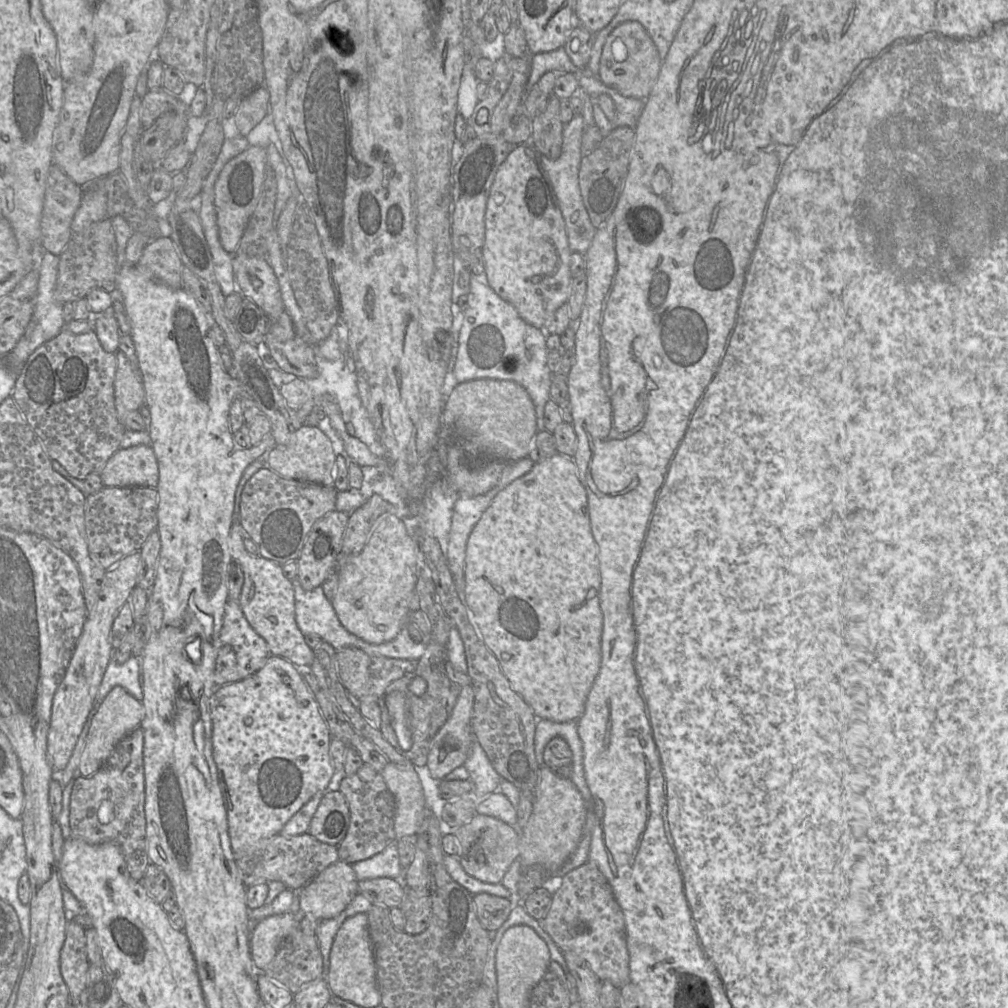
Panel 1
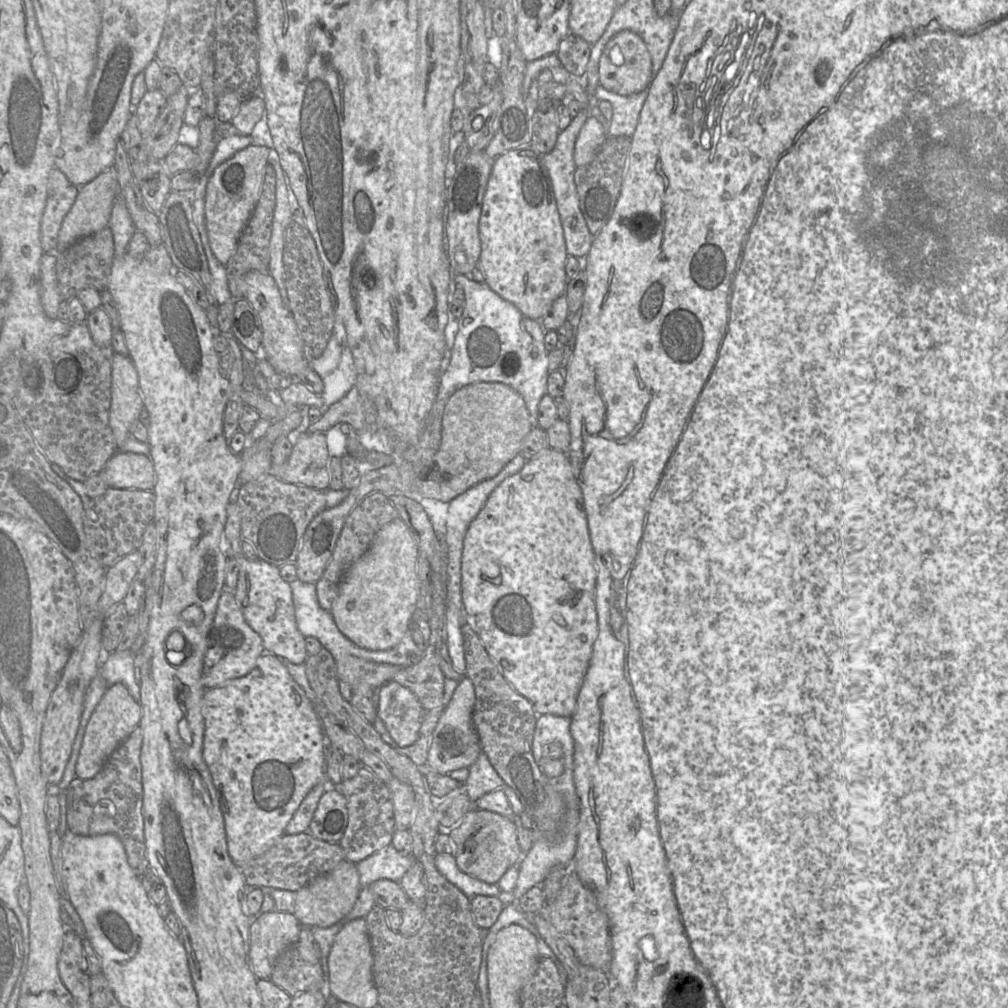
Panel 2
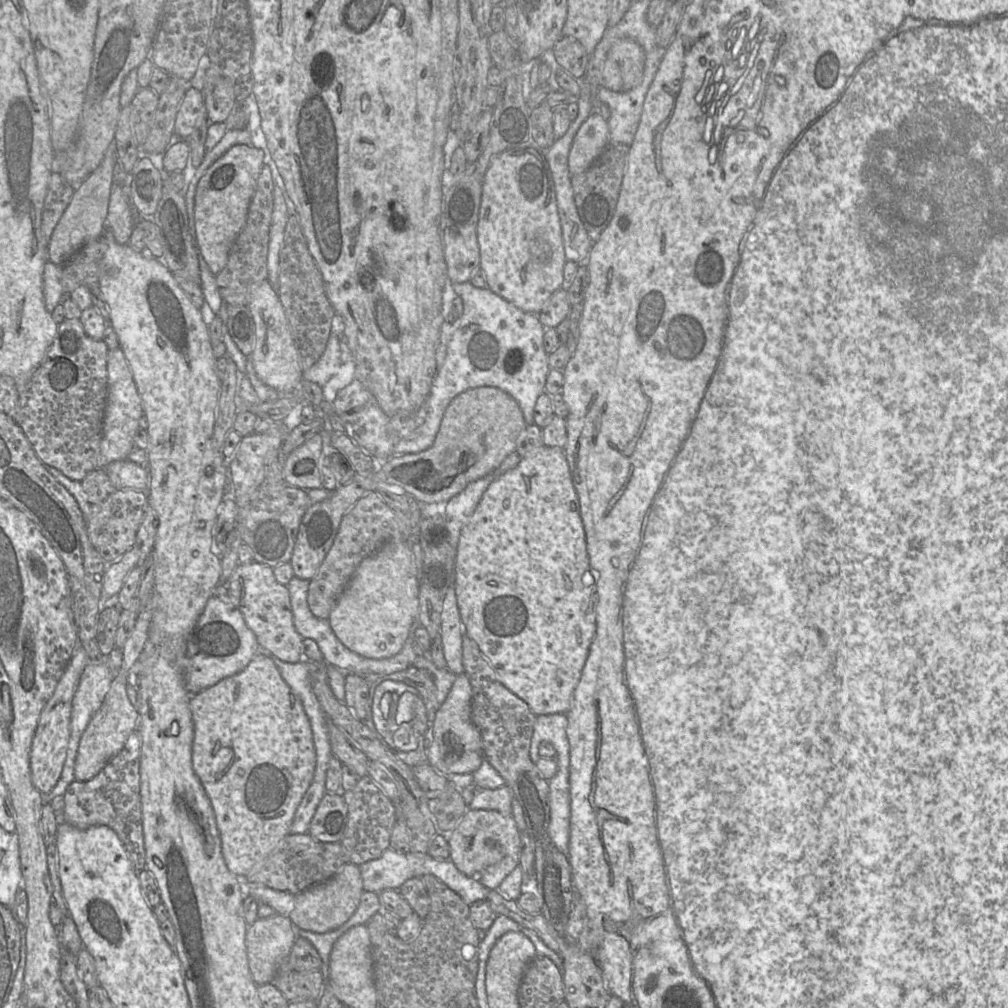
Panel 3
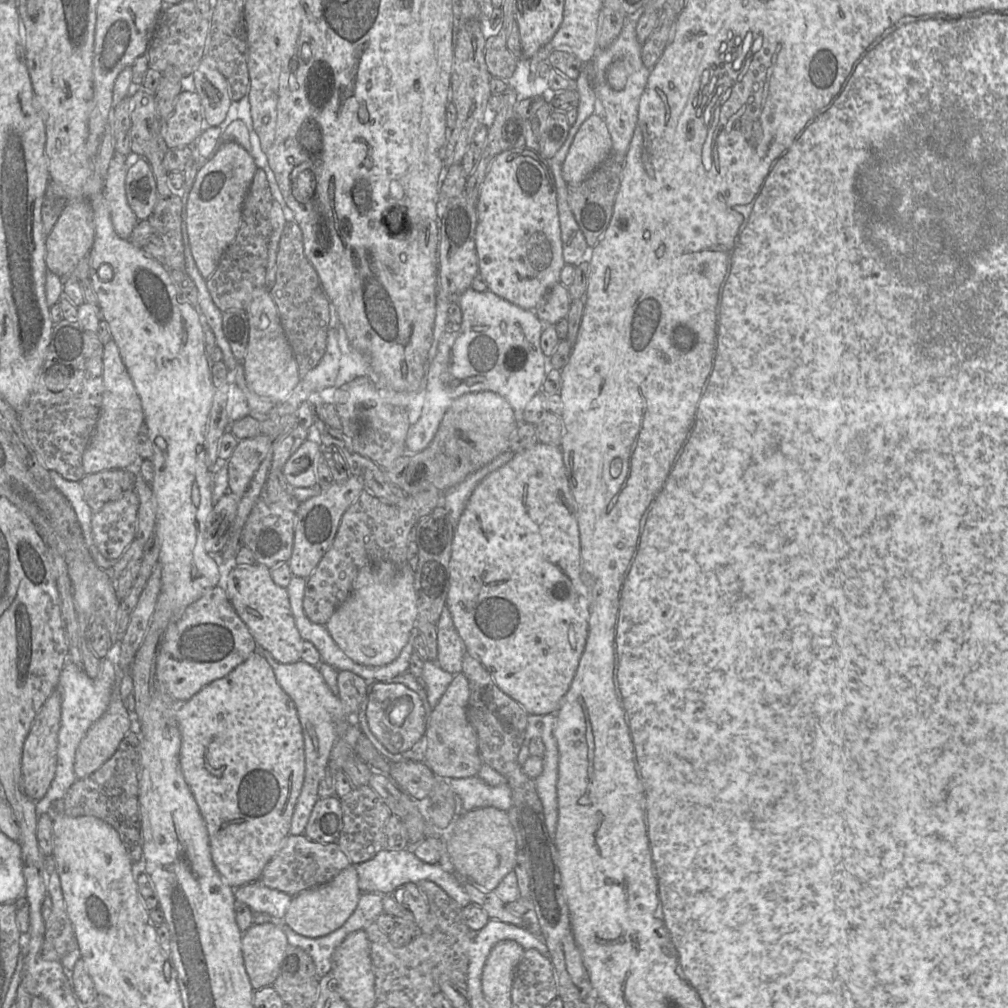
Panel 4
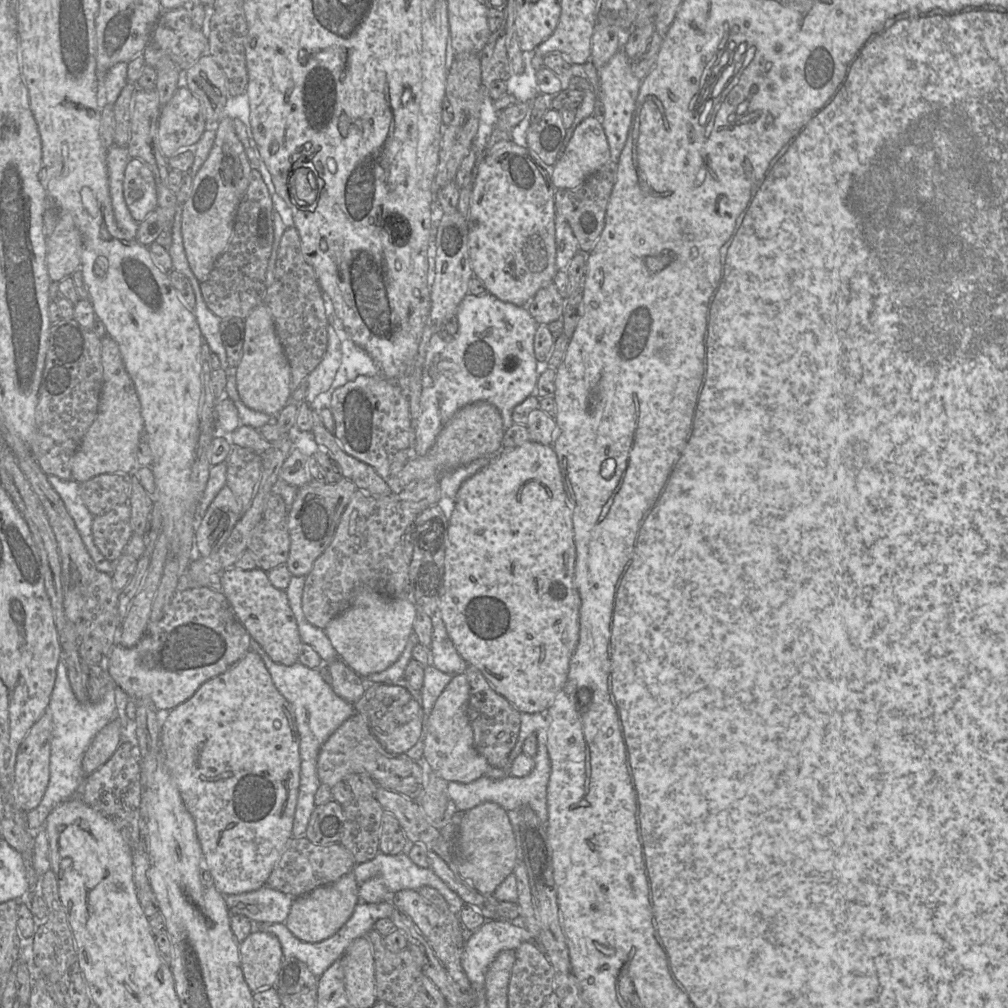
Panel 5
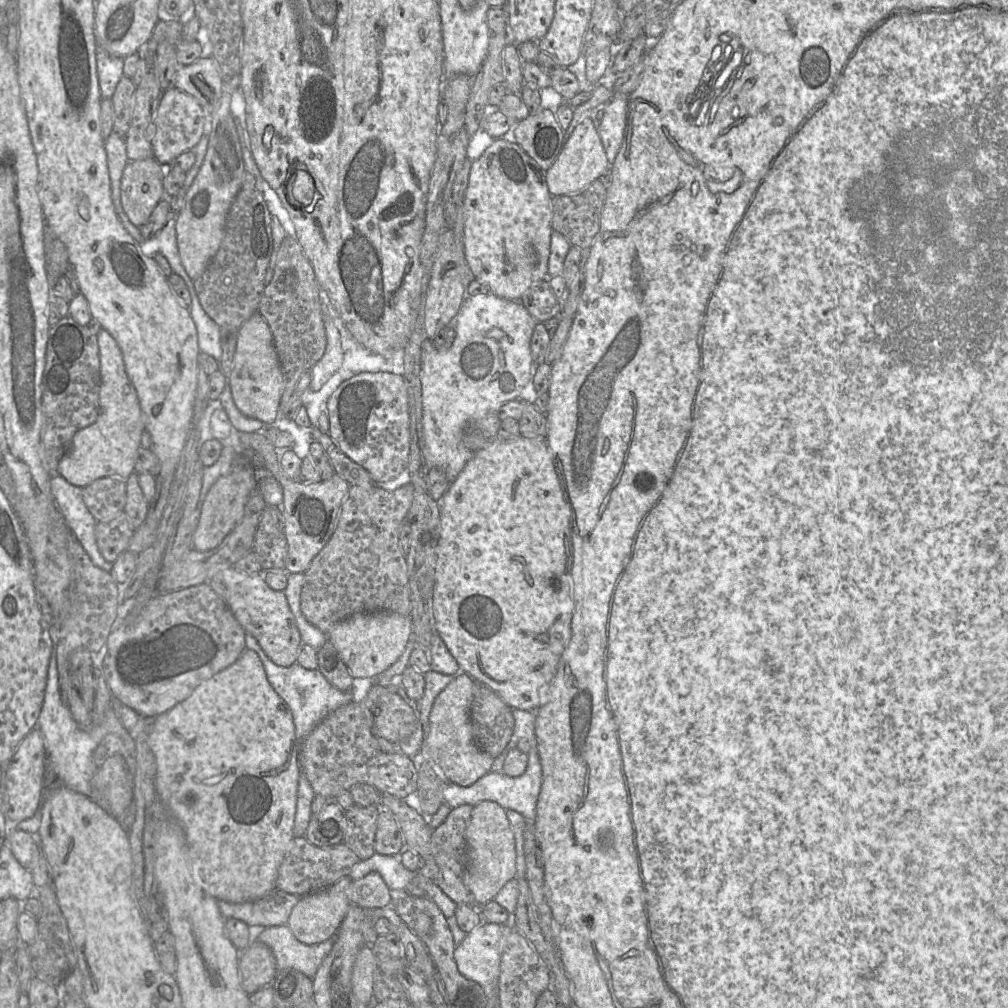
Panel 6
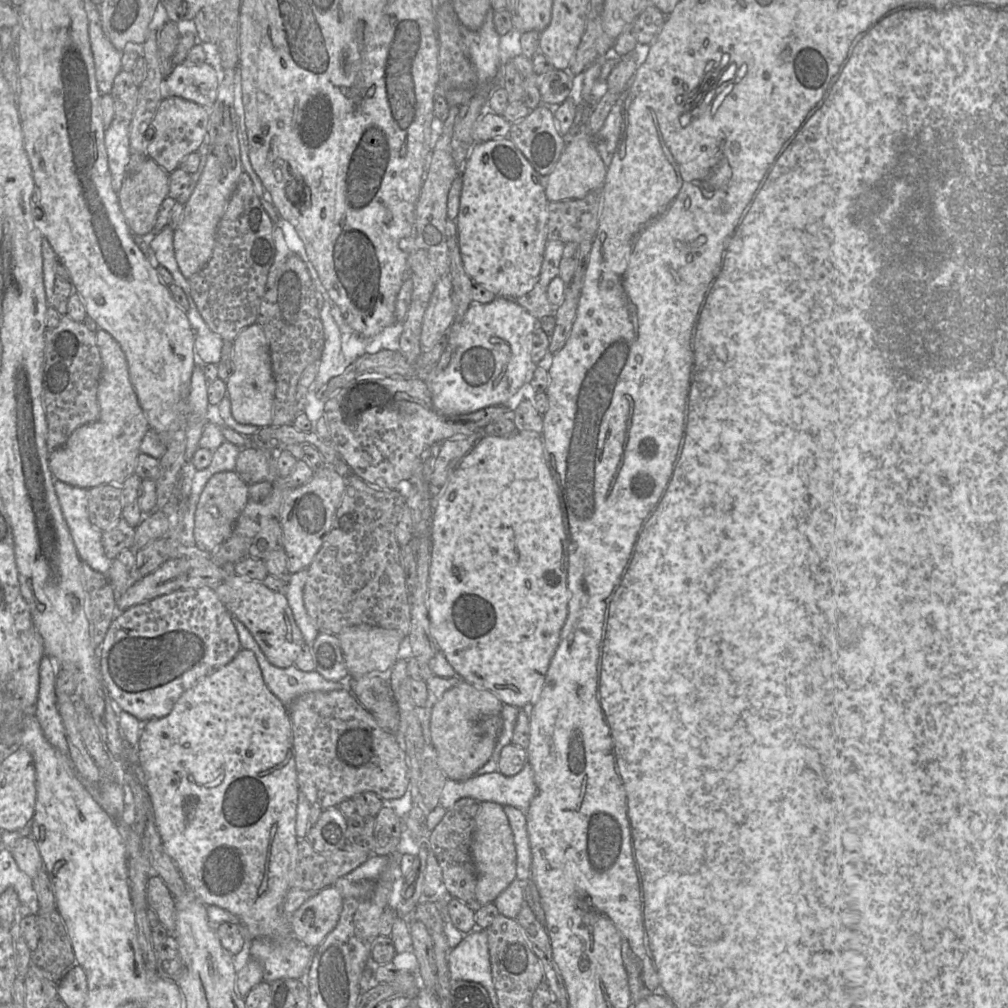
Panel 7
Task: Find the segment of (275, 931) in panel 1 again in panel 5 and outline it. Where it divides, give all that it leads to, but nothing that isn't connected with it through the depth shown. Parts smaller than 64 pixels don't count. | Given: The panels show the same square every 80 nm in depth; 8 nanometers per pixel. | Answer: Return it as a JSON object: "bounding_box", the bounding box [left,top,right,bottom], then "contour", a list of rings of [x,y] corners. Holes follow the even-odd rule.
{"bounding_box":[240,931,284,992],"contour":[[[257,931],[240,943],[240,959],[245,981],[257,992],[276,984],[284,955],[276,936]]]}

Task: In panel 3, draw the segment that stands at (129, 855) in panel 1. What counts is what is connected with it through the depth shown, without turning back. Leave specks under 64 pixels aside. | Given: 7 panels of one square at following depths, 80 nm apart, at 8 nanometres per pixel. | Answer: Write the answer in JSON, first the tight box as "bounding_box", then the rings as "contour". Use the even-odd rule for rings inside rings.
{"bounding_box":[64,732,145,870],"contour":[[[132,732],[122,750],[105,767],[88,781],[74,780],[64,793],[64,821],[78,829],[106,825],[113,829],[127,852],[135,870],[145,869],[141,784],[140,784],[141,733]]]}

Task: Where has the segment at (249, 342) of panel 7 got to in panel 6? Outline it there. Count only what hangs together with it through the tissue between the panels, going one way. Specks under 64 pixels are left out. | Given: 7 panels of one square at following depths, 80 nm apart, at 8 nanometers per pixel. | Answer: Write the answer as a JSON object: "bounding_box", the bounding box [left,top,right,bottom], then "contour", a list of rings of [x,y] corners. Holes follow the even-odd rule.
{"bounding_box":[227,311,284,425],"contour":[[[258,311],[239,329],[234,366],[227,382],[234,404],[244,416],[260,420],[266,425],[277,420],[284,378],[271,330]]]}

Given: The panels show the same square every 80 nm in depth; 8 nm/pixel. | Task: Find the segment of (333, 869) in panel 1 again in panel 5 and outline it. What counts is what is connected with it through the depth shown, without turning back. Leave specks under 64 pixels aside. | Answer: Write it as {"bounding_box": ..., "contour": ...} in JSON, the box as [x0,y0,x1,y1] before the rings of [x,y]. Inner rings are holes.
{"bounding_box":[285,871,360,942],"contour":[[[351,871],[332,884],[318,887],[306,895],[297,897],[285,925],[301,941],[321,942],[333,936],[350,919],[360,901],[358,889],[354,873]]]}

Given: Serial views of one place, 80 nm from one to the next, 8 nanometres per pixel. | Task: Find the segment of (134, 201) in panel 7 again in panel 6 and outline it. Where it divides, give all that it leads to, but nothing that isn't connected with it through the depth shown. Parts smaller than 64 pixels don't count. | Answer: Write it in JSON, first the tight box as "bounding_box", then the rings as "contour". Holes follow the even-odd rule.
{"bounding_box":[121,158,166,228],"contour":[[[155,158],[129,161],[121,182],[121,202],[132,224],[140,228],[162,199],[166,168]]]}

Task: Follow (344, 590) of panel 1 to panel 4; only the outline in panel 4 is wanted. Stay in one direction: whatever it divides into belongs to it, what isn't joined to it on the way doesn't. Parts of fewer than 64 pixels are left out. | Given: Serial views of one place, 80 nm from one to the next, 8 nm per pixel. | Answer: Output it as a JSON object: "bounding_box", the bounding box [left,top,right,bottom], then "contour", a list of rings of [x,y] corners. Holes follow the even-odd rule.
{"bounding_box":[325,561,417,666],"contour":[[[379,561],[360,570],[350,596],[335,610],[325,627],[339,648],[354,662],[384,666],[400,655],[417,618],[411,564],[398,568],[390,561]]]}

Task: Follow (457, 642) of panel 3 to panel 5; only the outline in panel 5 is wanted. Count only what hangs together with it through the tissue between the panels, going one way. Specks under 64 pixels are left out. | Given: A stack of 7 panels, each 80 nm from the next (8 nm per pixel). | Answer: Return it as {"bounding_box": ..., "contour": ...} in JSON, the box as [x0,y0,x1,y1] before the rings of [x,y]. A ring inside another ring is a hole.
{"bounding_box":[430,614,467,676],"contour":[[[439,614],[432,618],[433,631],[430,664],[452,676],[464,673],[467,664],[451,640],[444,622]]]}

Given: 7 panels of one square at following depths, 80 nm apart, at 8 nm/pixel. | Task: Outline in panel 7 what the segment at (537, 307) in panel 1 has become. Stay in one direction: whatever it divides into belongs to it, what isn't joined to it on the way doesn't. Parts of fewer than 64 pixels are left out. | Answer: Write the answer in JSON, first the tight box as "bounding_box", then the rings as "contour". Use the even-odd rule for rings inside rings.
{"bounding_box":[456,138,548,299],"contour":[[[508,138],[492,139],[484,142],[476,142],[465,161],[461,176],[463,180],[462,191],[460,196],[459,212],[456,218],[458,231],[458,243],[463,261],[464,269],[470,276],[474,284],[482,285],[491,290],[496,296],[517,299],[528,292],[538,282],[539,274],[543,262],[547,239],[547,221],[548,221],[548,199],[546,196],[546,177],[541,176]]]}

